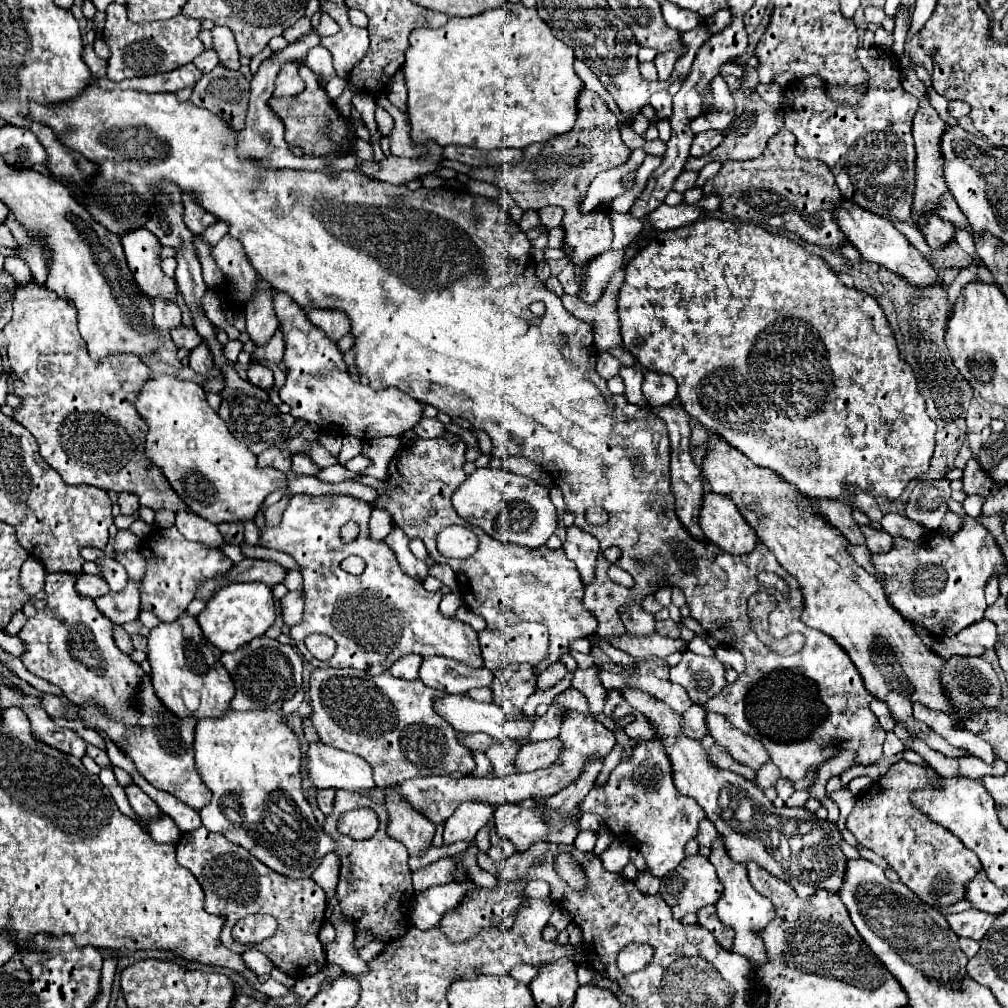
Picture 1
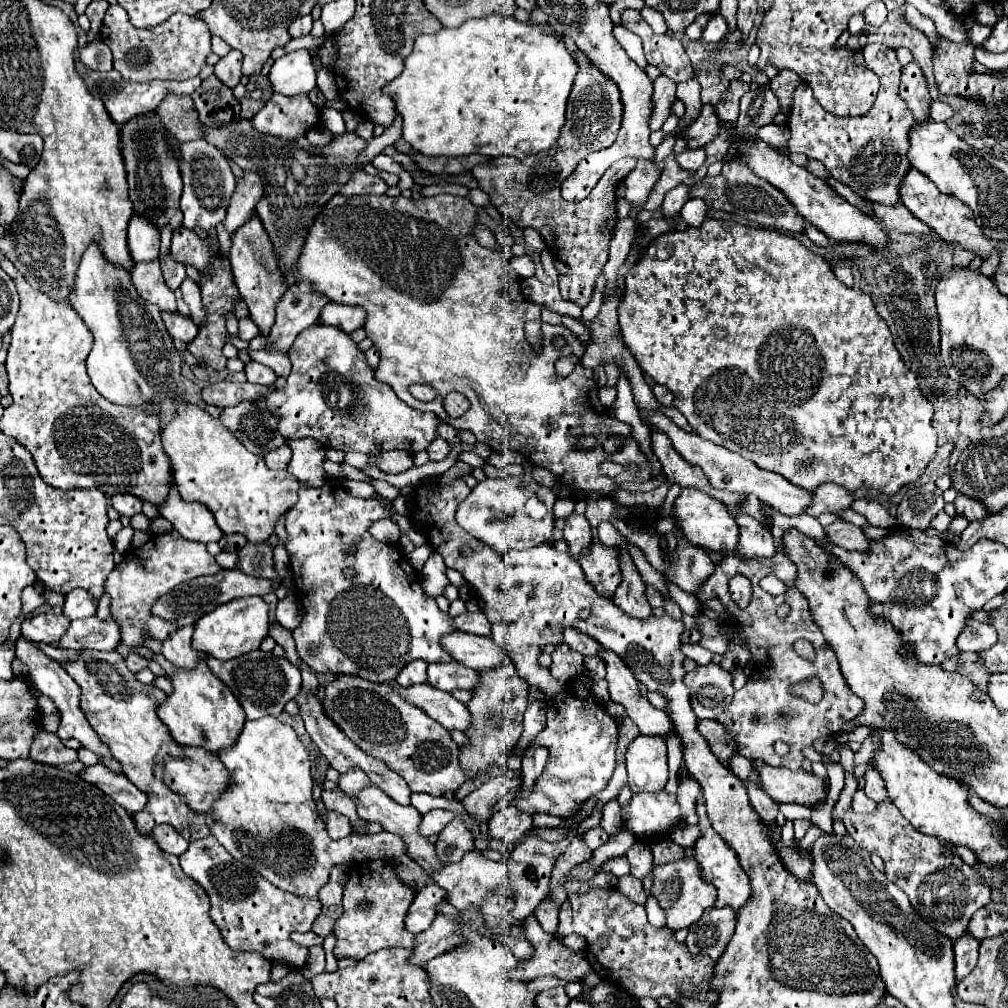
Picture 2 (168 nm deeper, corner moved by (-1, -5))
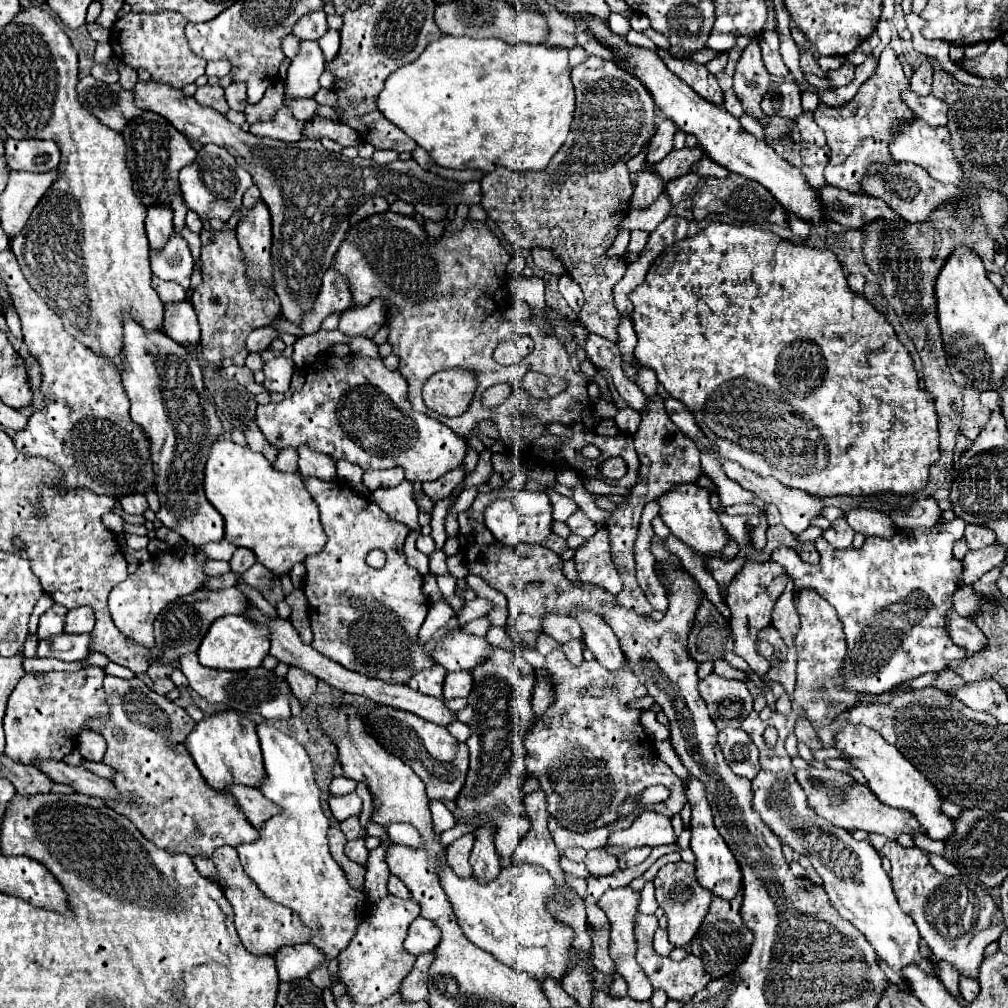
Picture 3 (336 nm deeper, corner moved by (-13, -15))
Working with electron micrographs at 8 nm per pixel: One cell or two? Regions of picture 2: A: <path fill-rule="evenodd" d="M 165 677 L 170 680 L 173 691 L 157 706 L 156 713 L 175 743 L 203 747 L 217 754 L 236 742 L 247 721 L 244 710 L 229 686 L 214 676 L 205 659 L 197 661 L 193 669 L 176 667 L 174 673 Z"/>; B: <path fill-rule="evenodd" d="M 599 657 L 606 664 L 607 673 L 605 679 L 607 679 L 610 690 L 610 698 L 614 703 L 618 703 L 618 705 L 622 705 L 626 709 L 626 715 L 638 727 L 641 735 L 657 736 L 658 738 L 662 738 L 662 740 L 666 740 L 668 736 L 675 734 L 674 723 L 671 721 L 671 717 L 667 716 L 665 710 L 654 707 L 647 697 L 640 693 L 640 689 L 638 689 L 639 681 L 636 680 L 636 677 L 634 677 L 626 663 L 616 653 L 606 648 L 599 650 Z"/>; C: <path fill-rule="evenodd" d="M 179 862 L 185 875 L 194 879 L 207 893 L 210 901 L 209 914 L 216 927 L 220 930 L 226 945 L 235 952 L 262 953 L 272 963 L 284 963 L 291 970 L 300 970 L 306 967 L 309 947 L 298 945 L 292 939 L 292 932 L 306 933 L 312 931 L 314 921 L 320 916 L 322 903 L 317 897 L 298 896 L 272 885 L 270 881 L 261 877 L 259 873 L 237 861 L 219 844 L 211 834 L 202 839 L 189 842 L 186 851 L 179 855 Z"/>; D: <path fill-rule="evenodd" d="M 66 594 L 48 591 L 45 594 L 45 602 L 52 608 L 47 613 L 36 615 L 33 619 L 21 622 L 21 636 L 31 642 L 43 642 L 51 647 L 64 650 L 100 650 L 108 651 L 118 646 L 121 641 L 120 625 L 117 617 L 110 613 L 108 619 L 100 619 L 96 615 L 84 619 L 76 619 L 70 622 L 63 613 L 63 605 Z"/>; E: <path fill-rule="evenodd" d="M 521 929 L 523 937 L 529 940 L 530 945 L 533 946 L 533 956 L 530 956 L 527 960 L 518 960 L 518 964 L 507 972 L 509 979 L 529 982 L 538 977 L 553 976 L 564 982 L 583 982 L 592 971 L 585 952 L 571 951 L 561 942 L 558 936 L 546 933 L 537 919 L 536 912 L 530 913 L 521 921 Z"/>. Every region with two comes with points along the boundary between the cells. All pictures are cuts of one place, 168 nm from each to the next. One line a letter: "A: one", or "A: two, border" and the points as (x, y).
A: one
B: one
C: one
D: two, border (71, 622), (59, 639), (59, 643), (65, 649)
E: one

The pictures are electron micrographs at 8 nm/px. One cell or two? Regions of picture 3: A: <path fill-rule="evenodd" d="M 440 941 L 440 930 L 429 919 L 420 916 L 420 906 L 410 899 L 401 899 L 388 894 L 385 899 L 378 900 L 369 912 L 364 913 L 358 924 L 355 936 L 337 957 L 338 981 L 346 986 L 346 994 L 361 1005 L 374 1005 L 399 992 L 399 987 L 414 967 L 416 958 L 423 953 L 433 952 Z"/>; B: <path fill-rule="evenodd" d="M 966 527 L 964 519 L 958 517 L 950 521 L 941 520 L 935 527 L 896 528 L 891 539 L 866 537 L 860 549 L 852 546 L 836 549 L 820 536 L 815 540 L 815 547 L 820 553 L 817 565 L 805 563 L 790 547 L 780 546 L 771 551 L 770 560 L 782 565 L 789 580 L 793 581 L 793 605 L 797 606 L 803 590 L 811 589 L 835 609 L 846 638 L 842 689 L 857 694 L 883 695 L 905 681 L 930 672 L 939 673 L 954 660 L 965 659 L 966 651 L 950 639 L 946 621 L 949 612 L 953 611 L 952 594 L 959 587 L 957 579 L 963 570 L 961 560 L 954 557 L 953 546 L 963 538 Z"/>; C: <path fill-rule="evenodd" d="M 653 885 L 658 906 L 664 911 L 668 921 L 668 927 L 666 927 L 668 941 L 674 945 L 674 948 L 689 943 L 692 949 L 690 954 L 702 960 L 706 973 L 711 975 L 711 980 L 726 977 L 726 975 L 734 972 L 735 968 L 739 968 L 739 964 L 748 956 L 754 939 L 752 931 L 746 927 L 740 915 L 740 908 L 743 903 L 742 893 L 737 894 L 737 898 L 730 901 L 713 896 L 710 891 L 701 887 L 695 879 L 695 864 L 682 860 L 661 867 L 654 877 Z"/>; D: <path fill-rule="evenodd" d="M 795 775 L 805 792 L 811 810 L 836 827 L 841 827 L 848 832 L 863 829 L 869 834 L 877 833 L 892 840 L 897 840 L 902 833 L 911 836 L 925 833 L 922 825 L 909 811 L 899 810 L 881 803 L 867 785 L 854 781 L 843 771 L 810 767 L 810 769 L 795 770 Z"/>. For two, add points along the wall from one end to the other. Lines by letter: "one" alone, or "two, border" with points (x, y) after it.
A: two, border (419, 916), (408, 926), (402, 944), (416, 957)
B: one
C: two, border (713, 896), (700, 926), (689, 940), (690, 943)
D: one

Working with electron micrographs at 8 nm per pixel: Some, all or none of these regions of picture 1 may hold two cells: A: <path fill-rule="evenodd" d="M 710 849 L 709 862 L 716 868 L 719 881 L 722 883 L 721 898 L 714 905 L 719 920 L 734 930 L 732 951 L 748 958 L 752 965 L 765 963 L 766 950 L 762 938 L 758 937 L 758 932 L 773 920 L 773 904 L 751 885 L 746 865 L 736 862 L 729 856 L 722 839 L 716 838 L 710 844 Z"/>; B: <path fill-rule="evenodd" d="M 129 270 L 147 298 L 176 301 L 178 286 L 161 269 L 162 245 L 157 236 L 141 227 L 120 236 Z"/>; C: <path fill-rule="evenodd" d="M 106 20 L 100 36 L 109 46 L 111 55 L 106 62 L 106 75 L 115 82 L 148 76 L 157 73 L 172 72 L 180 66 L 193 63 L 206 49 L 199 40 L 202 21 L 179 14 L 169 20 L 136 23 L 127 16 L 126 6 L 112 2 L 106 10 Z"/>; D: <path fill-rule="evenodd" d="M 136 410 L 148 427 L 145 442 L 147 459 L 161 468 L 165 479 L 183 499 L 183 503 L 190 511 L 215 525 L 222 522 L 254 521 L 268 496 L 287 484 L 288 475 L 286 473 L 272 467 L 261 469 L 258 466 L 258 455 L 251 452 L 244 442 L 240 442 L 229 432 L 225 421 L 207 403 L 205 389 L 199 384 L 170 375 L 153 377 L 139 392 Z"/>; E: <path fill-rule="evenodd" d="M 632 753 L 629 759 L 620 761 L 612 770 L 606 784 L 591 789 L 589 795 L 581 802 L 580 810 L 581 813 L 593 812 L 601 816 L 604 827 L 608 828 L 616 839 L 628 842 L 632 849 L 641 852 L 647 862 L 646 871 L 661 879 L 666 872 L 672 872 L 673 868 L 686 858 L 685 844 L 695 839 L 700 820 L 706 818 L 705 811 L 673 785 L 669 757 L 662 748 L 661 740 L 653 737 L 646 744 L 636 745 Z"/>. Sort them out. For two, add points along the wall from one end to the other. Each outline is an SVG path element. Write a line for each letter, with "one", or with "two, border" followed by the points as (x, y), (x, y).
A: one
B: one
C: one
D: one
E: one

